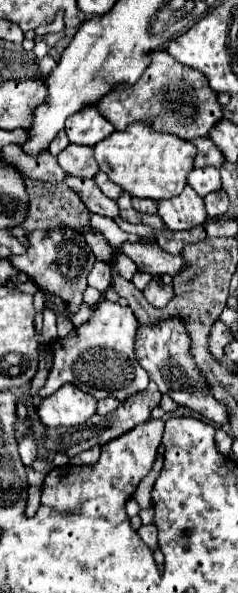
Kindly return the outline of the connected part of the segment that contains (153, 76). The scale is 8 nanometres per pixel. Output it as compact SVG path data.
M164 49L150 53L148 69L132 87L118 87L104 95L98 103L98 111L118 131L140 121L148 123L154 131L174 133L186 141L194 137L208 137L208 131L222 119L222 105L210 89L206 75L174 61Z

